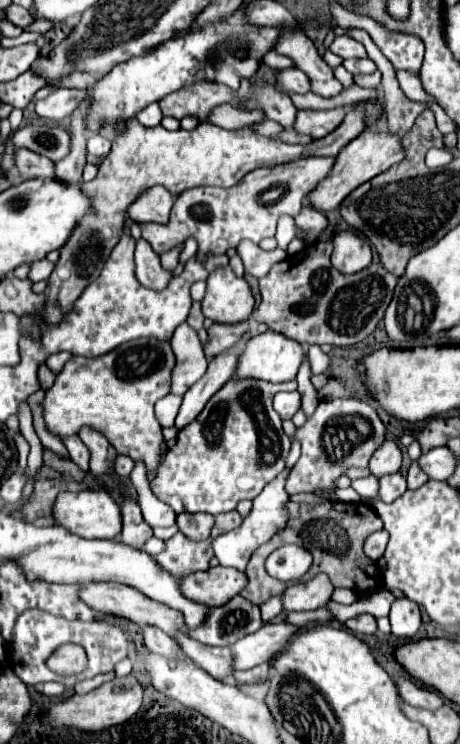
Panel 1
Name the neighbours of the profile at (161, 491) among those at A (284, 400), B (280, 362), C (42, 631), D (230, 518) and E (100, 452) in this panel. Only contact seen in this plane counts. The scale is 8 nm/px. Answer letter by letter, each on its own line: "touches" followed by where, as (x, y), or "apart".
A: touches (272, 402)
B: touches (263, 379)
C: apart
D: touches (224, 511)
E: apart

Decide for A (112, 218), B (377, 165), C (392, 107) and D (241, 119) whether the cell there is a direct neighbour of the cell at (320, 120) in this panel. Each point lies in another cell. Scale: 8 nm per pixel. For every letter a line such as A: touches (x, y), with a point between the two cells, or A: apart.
A: touches (333, 129)
B: apart
C: apart
D: apart

